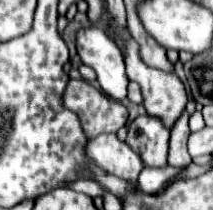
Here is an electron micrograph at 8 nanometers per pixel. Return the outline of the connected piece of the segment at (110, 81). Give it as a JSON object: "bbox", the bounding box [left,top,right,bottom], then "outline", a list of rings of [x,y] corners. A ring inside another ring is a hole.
{"bbox":[77,27,129,101],"outline":[[[99,27],[81,29],[77,33],[77,53],[81,61],[97,73],[101,89],[115,101],[127,99],[129,77],[125,73],[123,53],[117,43]]]}

